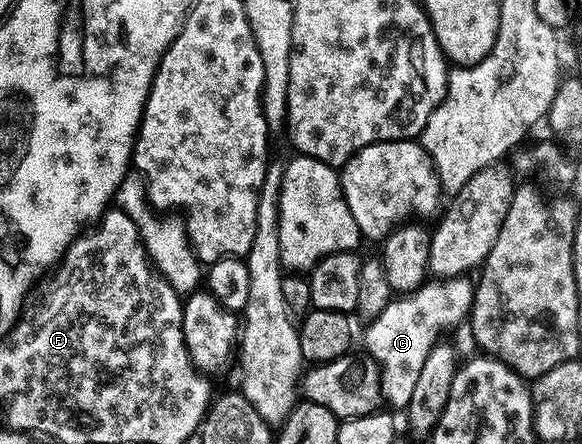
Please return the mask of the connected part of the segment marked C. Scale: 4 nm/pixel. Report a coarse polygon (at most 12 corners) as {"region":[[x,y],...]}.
{"region":[[466,278],[430,280],[367,323],[381,399],[404,410],[439,334],[469,317]]}

